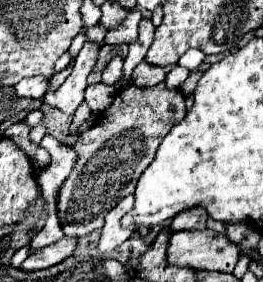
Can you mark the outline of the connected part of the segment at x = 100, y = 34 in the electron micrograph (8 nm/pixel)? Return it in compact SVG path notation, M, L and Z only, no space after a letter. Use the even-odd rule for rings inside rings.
M99 24L99 26L95 26L95 28L87 28L87 34L85 34L85 38L87 38L89 42L97 44L97 46L103 46L105 34L107 34L107 28L101 28L101 24Z

